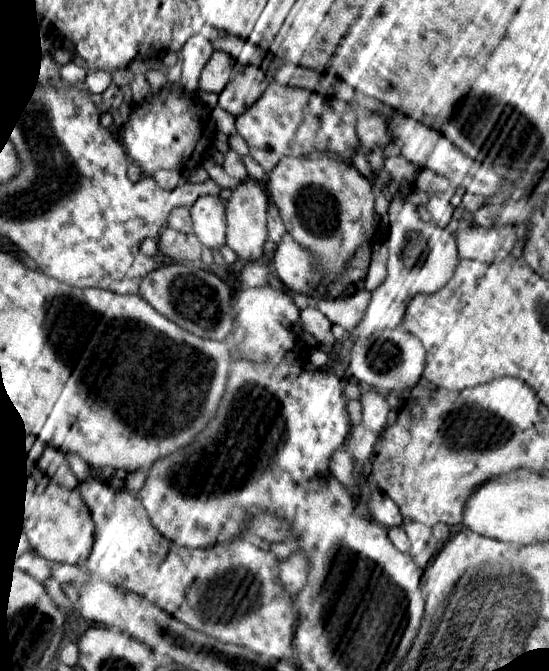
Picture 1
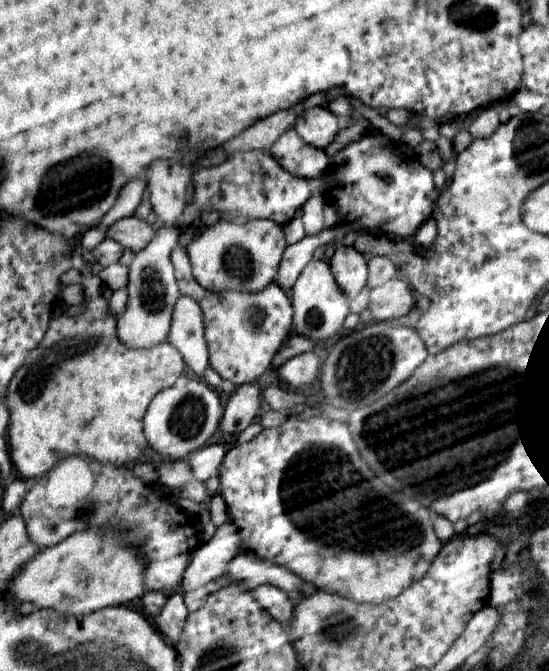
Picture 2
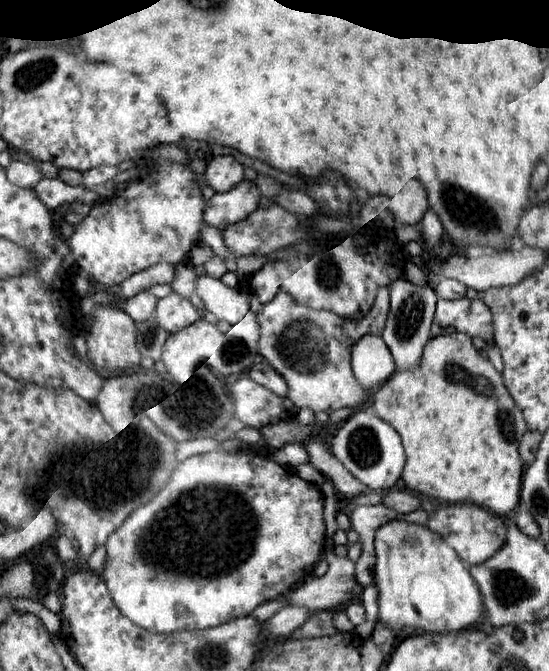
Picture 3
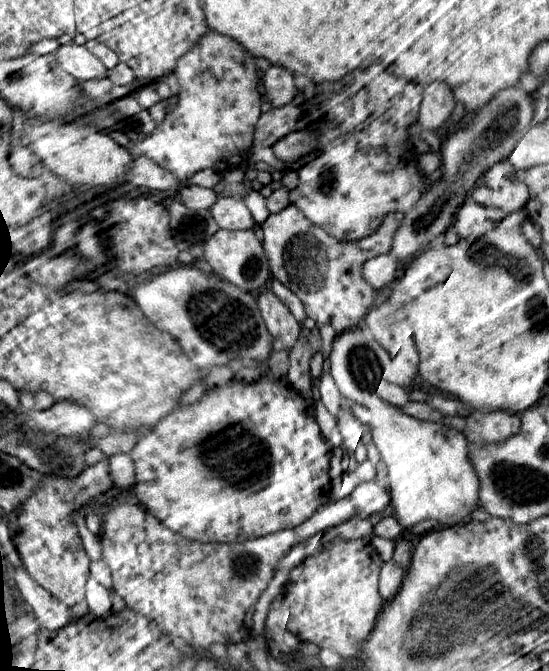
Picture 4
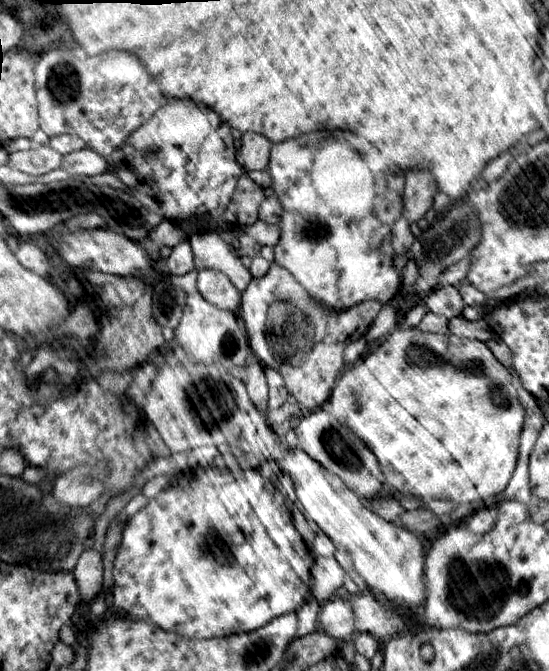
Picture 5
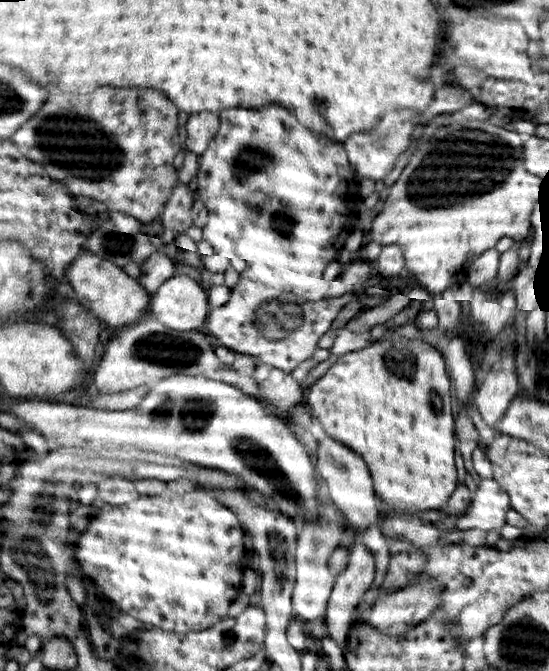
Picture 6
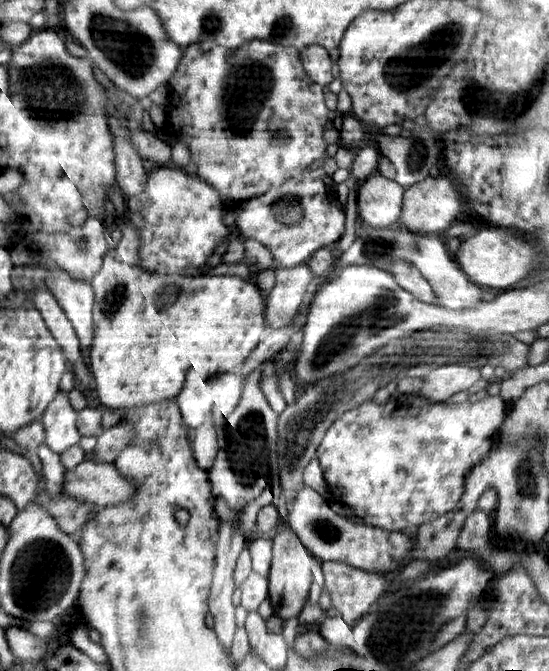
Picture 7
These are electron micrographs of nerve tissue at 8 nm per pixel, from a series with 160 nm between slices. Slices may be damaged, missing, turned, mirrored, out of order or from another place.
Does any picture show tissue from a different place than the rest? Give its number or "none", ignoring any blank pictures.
none

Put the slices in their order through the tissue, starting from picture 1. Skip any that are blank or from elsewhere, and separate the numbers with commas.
1, 2, 3, 4, 5, 6, 7

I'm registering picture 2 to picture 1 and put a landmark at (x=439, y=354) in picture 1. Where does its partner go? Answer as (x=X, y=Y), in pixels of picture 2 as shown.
(x=132, y=421)

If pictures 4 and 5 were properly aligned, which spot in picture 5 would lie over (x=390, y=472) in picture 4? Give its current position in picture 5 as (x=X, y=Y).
(x=367, y=582)

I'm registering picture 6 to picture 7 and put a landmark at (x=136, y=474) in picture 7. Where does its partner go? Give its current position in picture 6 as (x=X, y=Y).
(x=424, y=573)

